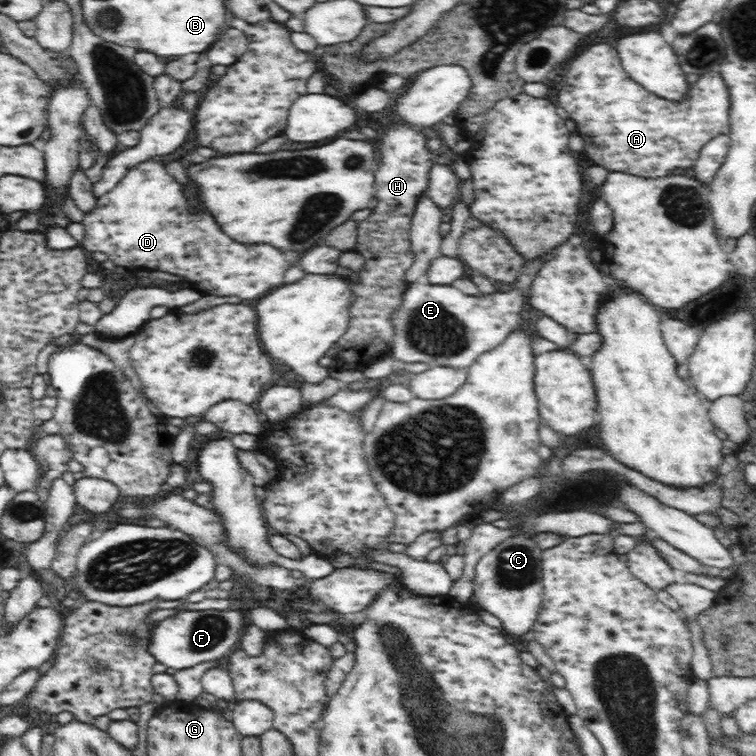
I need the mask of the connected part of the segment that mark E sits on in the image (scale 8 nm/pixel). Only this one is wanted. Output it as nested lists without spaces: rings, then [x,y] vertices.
[[[416,281],[410,283],[402,298],[402,306],[390,316],[393,320],[394,336],[391,353],[398,362],[425,362],[431,366],[450,366],[468,368],[482,354],[498,347],[510,332],[526,324],[520,318],[522,296],[516,292],[496,292],[482,296],[468,296],[452,285],[435,285]]]

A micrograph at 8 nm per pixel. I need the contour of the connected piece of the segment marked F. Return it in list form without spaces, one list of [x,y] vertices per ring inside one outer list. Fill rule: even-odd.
[[[194,610],[194,612],[180,611],[158,622],[158,632],[154,632],[154,642],[148,644],[149,652],[154,655],[154,659],[168,668],[183,670],[194,666],[205,664],[206,662],[220,661],[223,656],[228,657],[232,648],[238,644],[238,636],[242,634],[242,628],[246,624],[246,616],[238,610]]]

